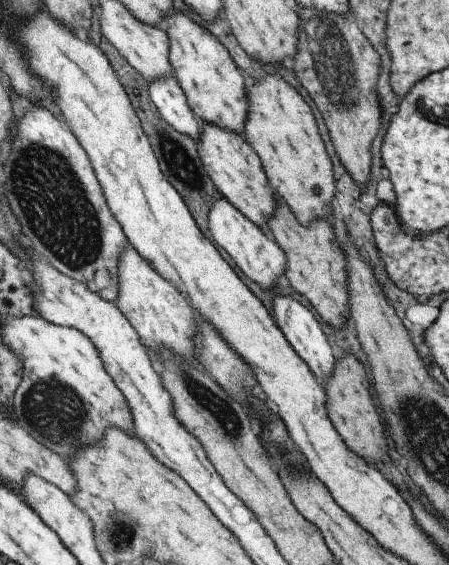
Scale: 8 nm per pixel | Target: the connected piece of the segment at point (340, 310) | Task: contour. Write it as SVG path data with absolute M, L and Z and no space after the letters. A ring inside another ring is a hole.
M275 199L275 213L267 223L270 236L284 252L286 281L314 307L324 323L332 329L342 329L350 318L347 292L347 257L343 247L334 237L329 221L316 220L307 228L301 226L294 214L280 199Z

